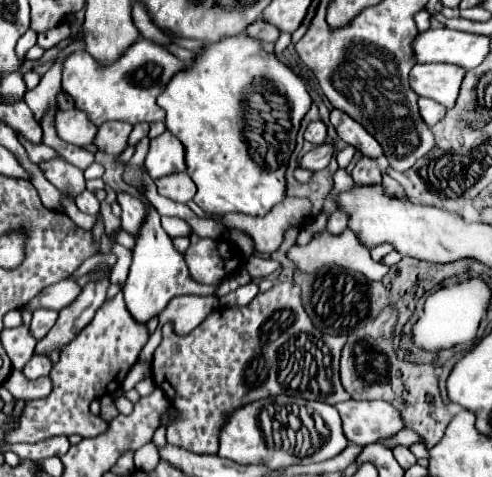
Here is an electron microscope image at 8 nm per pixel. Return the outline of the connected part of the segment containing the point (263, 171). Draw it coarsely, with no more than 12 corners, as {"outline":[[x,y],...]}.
{"outline":[[257,39],[207,43],[157,97],[205,213],[263,217],[287,163],[253,161],[245,97],[305,83]]}

